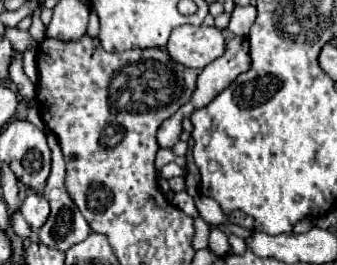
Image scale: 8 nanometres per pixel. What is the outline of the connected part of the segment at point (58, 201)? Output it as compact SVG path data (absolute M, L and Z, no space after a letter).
M46 131L48 135L48 145L50 145L50 151L52 151L52 169L50 169L50 177L46 181L46 187L44 187L44 197L48 199L52 211L50 211L50 217L48 221L44 223L44 227L38 231L38 237L44 245L48 247L54 247L54 249L70 249L72 245L80 243L82 239L86 239L86 235L90 235L90 225L86 223L86 219L82 217L82 213L78 211L78 207L74 207L74 201L68 197L66 189L64 189L64 173L66 173L66 165L64 165L64 159L62 159L62 153L60 153L60 147L58 147L58 139L52 131Z

